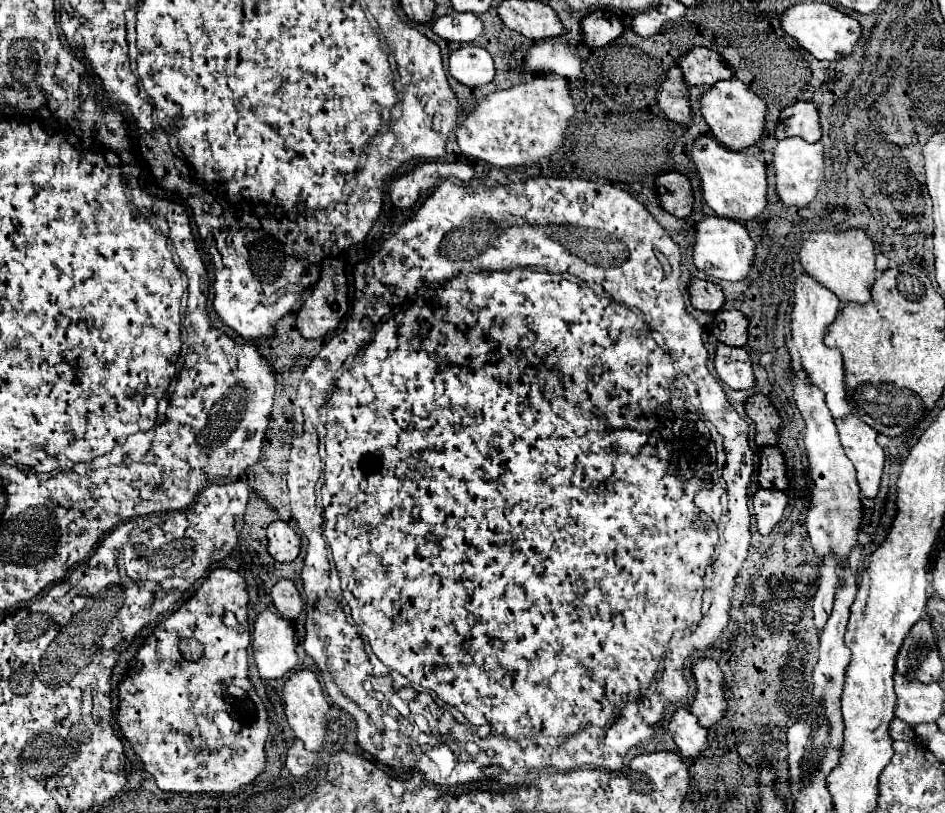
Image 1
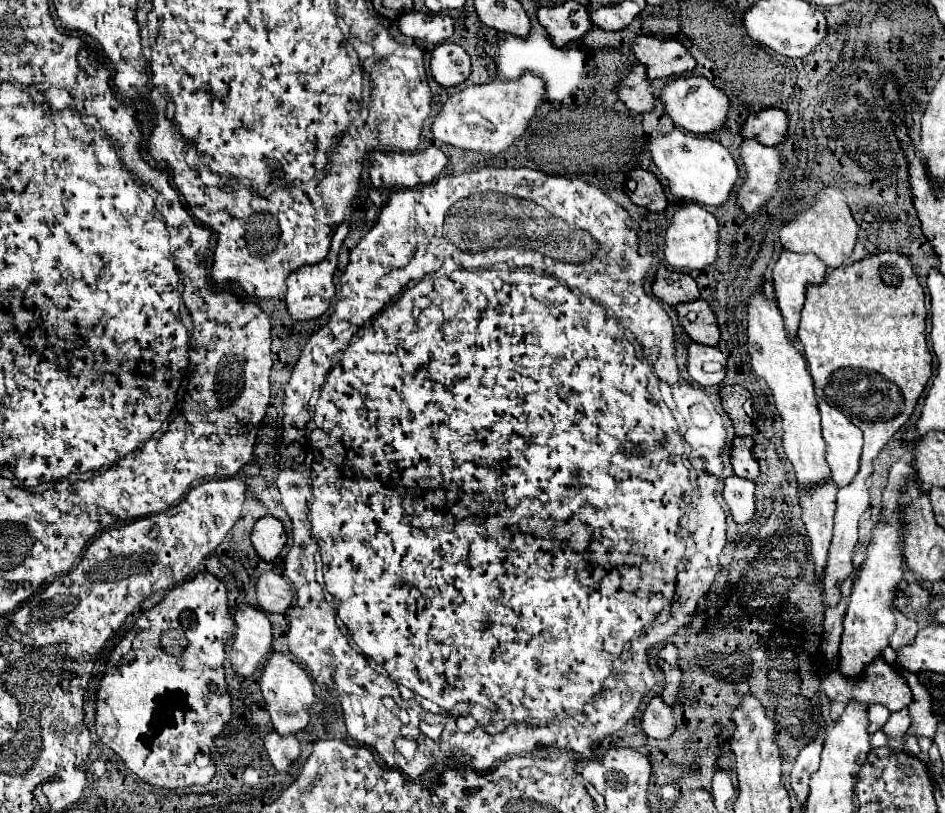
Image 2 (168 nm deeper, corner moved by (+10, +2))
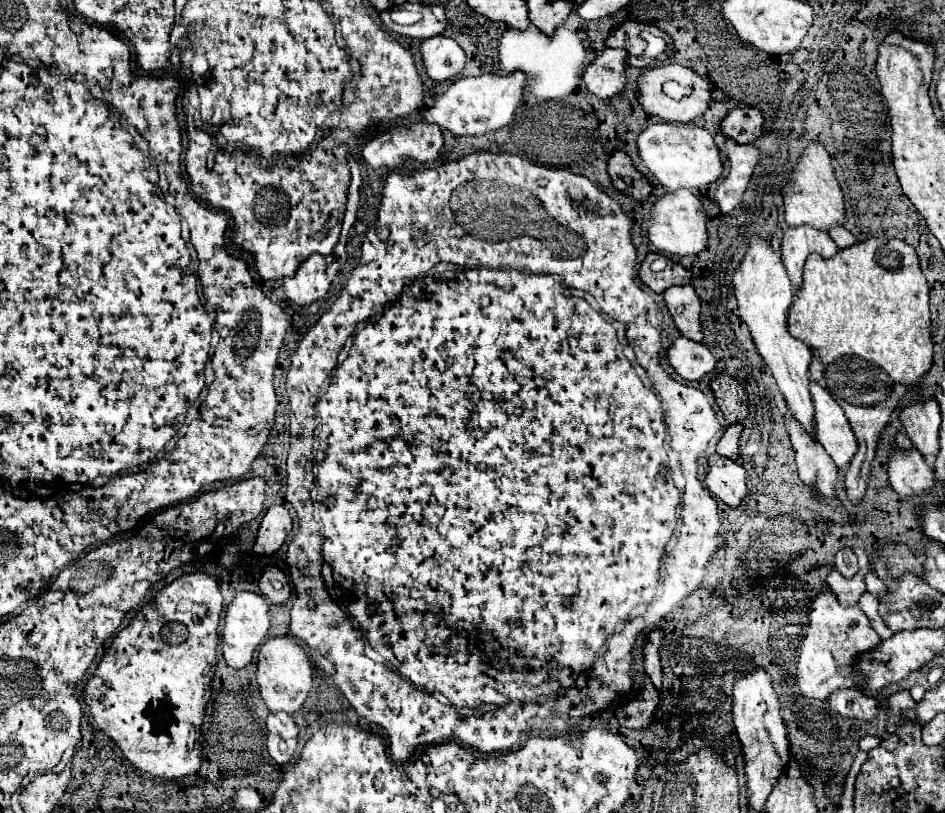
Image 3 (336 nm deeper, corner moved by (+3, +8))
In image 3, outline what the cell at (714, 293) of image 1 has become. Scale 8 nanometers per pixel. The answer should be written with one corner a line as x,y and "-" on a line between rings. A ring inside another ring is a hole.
648,253
640,267
640,279
656,293
664,293
664,289
672,285
690,285
692,283
692,273
676,265
674,261
666,259
660,253

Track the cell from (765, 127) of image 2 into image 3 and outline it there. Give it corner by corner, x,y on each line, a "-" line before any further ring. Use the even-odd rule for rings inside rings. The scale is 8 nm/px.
758,107
734,109
722,121
722,133
740,143
752,143
764,131
764,113

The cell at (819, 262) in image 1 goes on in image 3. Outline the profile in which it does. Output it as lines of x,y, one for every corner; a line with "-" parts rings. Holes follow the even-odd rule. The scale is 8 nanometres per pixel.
814,143
806,149
806,155
800,159
796,171
790,175
790,183
782,191
784,191
784,205
786,205
786,223
790,227
812,225
814,229
830,233
832,227
840,227
846,223
844,191
834,175
830,155
822,145

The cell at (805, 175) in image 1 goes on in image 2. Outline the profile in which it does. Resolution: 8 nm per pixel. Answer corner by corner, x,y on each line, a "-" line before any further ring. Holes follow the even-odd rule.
753,139
741,143
741,161
745,167
745,181
735,191
737,205
743,213
755,213
767,199
771,199
781,171
781,153
775,147
761,147

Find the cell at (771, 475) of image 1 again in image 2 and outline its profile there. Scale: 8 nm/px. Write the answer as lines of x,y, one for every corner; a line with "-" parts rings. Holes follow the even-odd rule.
735,437
731,447
731,465
739,477
755,481
755,477
759,475
759,465
751,453
751,447
753,447
751,437

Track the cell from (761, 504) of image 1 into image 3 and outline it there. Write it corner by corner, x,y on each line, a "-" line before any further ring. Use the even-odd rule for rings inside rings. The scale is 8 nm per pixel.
722,455
710,457
710,471
706,475
706,487
716,499
724,501
730,507
742,505
748,493
746,479
748,479
748,473
742,465
728,461

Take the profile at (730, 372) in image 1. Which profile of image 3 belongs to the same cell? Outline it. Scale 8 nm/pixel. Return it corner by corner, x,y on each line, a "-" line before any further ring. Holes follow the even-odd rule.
680,337
668,349
668,361
686,381
700,381
716,367
716,357
702,343

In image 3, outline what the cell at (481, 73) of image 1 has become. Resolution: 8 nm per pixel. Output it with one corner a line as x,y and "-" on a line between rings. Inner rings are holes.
438,35
422,41
422,57
434,81
450,81
466,67
464,49
450,37

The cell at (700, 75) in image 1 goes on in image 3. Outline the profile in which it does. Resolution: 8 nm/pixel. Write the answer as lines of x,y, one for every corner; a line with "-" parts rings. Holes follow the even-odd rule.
626,21
626,23
622,23
618,29
612,31
612,35
610,35
608,41
606,41
606,47
626,49
626,51
630,53
628,65
632,65
632,67
648,67
648,65
652,65
652,61
644,57
646,41
640,37
642,29
644,29
642,23

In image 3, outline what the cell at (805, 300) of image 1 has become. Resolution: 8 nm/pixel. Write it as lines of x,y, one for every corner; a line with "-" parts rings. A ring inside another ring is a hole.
808,225
788,227
782,239
782,263
788,271
788,279
796,289
800,289
800,283
802,283
804,261
812,253
818,253
820,257
830,259
838,253
838,247
828,233
816,231

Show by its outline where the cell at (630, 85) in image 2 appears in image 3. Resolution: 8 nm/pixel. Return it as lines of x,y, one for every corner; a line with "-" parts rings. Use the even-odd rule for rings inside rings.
604,49
584,71
588,91
600,99
610,99
624,93
628,69
626,61
628,53
624,53
624,49

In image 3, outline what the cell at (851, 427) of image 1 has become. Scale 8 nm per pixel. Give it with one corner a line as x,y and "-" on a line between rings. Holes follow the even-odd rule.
812,381
812,399
816,405
816,437
834,463
844,469
856,455
858,441
852,433
850,421
846,419
842,407
826,393
820,385

